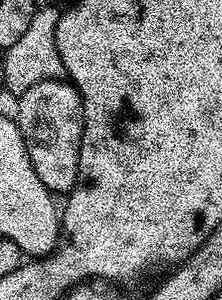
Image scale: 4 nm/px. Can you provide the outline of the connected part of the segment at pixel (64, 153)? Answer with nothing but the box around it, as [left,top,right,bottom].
[16,79,84,195]

